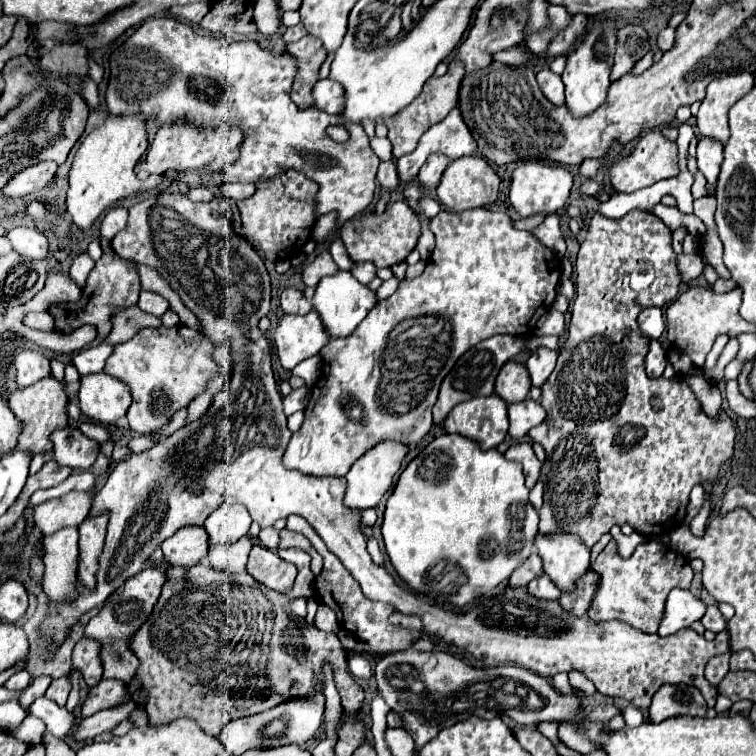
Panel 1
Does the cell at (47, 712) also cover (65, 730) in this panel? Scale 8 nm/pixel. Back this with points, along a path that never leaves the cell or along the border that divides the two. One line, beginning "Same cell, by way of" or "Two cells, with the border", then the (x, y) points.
Same cell, by way of (56, 719)

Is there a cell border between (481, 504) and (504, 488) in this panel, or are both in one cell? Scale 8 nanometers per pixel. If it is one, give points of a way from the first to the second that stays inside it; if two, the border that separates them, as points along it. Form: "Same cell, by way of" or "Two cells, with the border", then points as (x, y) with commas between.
Same cell, by way of (481, 486)

